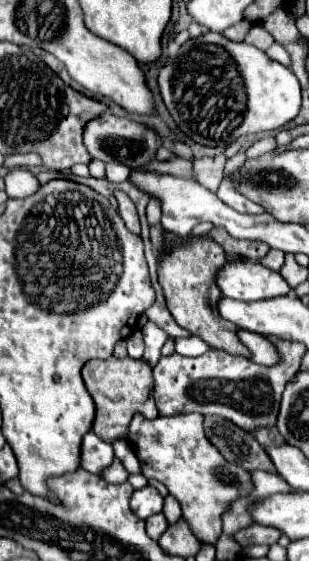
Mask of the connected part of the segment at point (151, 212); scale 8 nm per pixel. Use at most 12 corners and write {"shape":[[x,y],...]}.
{"shape":[[150,199],[146,217],[150,225],[160,223],[160,203]]}

